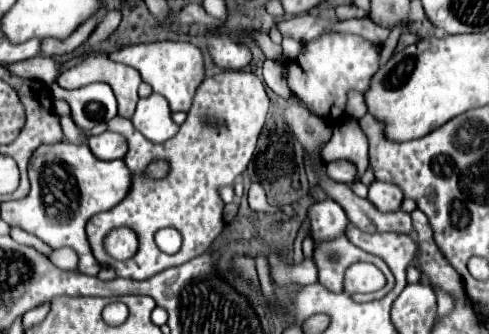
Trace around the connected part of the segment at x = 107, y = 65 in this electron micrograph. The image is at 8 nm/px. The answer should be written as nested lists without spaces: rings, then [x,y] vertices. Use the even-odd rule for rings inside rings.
[[[89,54],[81,64],[67,68],[57,82],[67,90],[81,88],[89,82],[105,82],[111,86],[119,102],[119,116],[131,118],[139,100],[137,88],[141,84],[141,76],[135,68],[109,60],[107,54]]]

